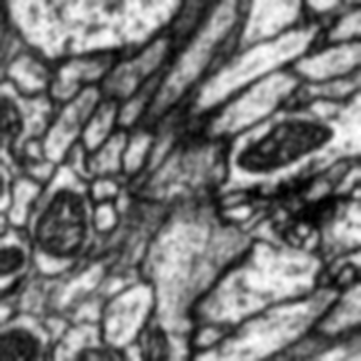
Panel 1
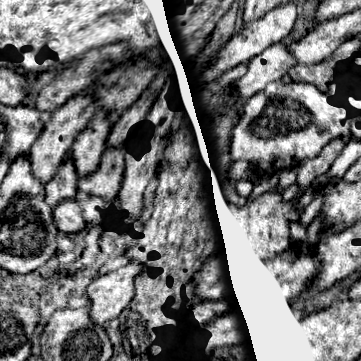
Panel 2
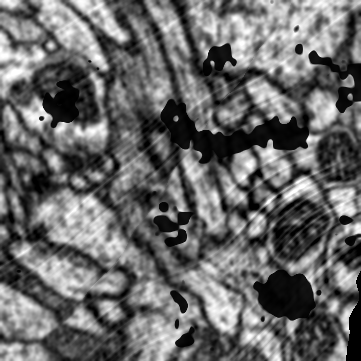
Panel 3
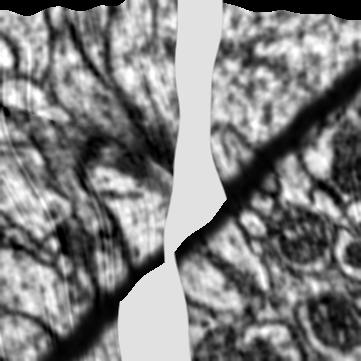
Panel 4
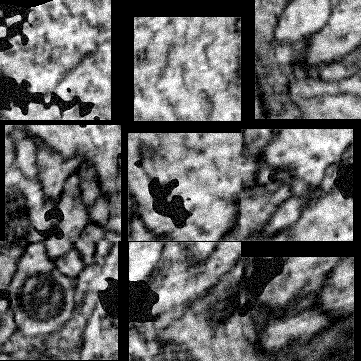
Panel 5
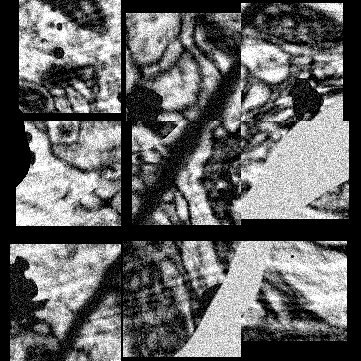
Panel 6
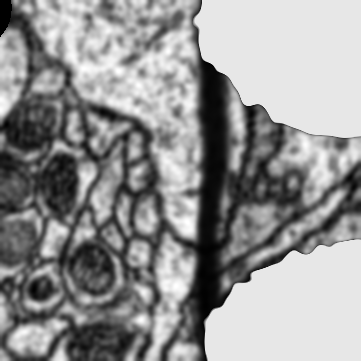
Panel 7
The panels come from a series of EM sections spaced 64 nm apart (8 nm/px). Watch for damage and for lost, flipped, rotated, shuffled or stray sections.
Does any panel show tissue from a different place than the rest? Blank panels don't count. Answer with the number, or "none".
6

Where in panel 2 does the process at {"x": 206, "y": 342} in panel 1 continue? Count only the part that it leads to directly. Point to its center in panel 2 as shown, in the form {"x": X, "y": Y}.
{"x": 205, "y": 312}

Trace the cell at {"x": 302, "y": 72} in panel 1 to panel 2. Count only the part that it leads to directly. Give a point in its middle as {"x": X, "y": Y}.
{"x": 320, "y": 44}

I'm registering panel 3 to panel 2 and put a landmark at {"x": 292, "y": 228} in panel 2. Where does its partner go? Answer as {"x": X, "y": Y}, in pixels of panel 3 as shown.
{"x": 49, "y": 223}

